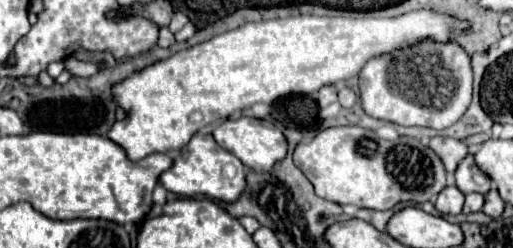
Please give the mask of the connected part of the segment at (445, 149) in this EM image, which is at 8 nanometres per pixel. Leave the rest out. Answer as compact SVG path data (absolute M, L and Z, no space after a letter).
M435 136L435 138L431 138L429 148L443 160L449 176L455 172L457 164L459 164L459 162L465 158L465 154L469 152L467 146L465 146L461 140L457 140L457 138L447 138L447 136Z

